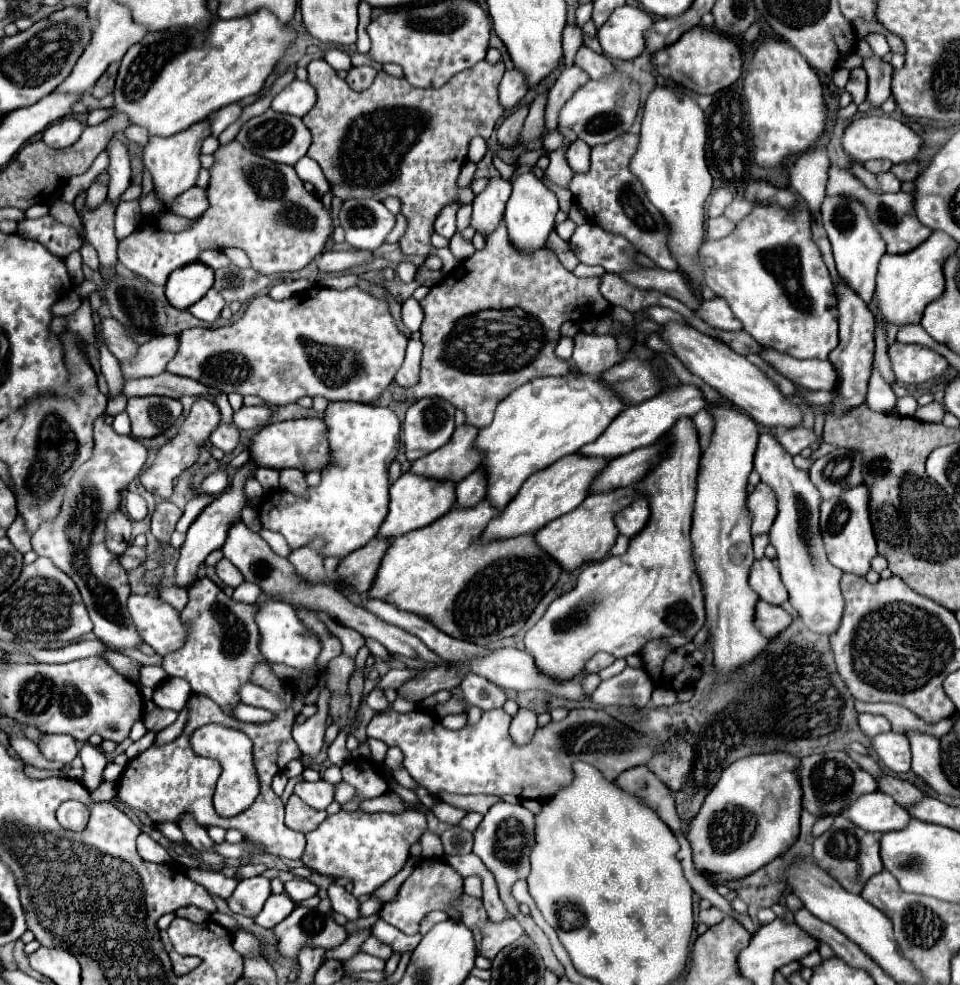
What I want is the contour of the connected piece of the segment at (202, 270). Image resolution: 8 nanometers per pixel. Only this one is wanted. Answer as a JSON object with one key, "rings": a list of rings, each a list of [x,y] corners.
{"rings":[[[193,262],[175,270],[165,288],[169,304],[177,310],[187,310],[193,306],[209,288],[213,286],[213,270],[201,262]]]}

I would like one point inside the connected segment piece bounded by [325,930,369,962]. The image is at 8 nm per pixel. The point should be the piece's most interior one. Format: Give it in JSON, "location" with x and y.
{"location":[351,945]}

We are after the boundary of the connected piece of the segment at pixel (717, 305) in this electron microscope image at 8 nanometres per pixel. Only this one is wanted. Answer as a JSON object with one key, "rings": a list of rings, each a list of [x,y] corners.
{"rings":[[[721,298],[703,300],[701,308],[697,308],[695,314],[713,328],[719,328],[725,332],[739,332],[741,330],[741,322],[733,316],[729,304]]]}

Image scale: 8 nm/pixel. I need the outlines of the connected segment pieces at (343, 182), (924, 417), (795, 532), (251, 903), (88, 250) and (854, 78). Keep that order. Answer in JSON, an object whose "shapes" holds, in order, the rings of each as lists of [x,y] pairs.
{"shapes":[[[[321,58],[309,62],[307,70],[309,70],[309,84],[317,90],[315,106],[303,116],[303,122],[311,130],[311,136],[313,136],[307,156],[313,158],[321,166],[327,182],[331,184],[333,194],[341,200],[347,200],[347,198],[385,200],[387,196],[397,196],[403,202],[401,212],[409,220],[409,228],[405,236],[399,240],[403,254],[423,256],[423,258],[435,254],[443,262],[441,270],[445,274],[451,272],[457,266],[457,258],[449,250],[433,248],[431,244],[431,234],[435,232],[433,224],[441,208],[445,208],[445,204],[463,206],[473,202],[473,192],[469,188],[459,188],[457,178],[465,162],[467,146],[471,138],[483,136],[487,140],[491,132],[495,130],[497,120],[505,114],[497,94],[499,80],[505,72],[503,60],[499,60],[497,64],[489,64],[487,60],[481,60],[477,66],[455,74],[447,84],[443,84],[437,90],[413,88],[405,78],[399,80],[379,70],[371,88],[357,92],[349,88],[349,84],[343,78],[339,78],[337,72]]],[[[931,402],[927,406],[919,406],[915,410],[915,418],[921,420],[921,422],[941,422],[943,420],[943,406],[939,402]]],[[[773,434],[759,436],[759,446],[755,450],[755,470],[759,472],[761,480],[767,482],[777,494],[779,514],[769,530],[769,538],[777,548],[777,564],[781,580],[789,592],[789,602],[811,632],[831,636],[841,624],[843,596],[839,590],[839,580],[843,572],[827,560],[823,550],[823,540],[819,534],[819,492],[811,484],[809,472],[795,468],[793,456],[789,456],[789,452],[777,444]]],[[[255,876],[255,878],[245,878],[237,884],[233,896],[227,898],[227,904],[231,908],[231,912],[235,914],[243,914],[243,916],[251,916],[255,918],[265,900],[271,896],[271,886],[269,886],[269,878],[265,876]]],[[[87,242],[81,246],[81,256],[83,256],[83,264],[87,264],[91,270],[99,268],[99,260],[97,260],[97,250],[93,246],[89,246]]],[[[863,68],[851,70],[851,78],[849,78],[845,90],[851,94],[853,104],[859,106],[865,100],[865,94],[867,94],[867,74],[865,74]]]]}

